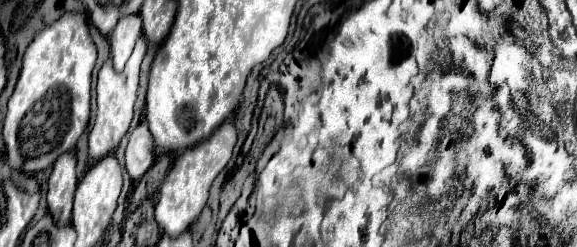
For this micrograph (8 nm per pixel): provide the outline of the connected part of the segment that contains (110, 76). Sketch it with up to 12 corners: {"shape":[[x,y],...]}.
{"shape":[[146,39],[116,71],[108,59],[98,73],[98,115],[90,159],[116,151],[136,103]]}

